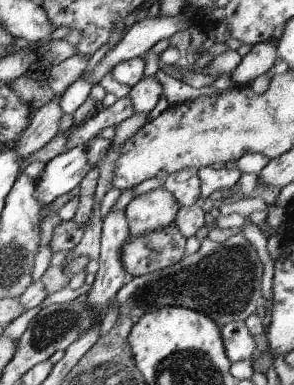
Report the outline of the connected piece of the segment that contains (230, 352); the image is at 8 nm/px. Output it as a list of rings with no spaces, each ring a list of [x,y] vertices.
[[[243,321],[226,323],[219,327],[224,354],[229,363],[246,360],[255,350],[255,338],[247,331]]]

